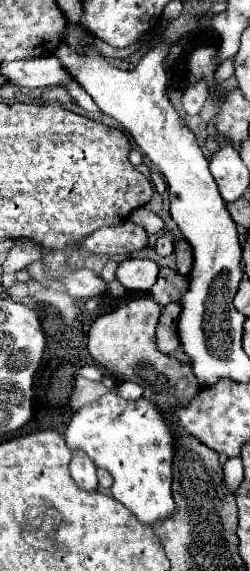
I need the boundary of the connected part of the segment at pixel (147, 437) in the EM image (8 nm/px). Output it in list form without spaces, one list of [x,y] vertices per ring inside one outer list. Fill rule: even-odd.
[[[113,388],[97,402],[73,414],[65,432],[65,442],[71,452],[83,450],[97,468],[105,468],[113,476],[111,492],[115,500],[127,506],[143,524],[163,520],[175,508],[171,496],[175,438],[169,430],[169,418],[165,418],[151,400],[123,400]]]

